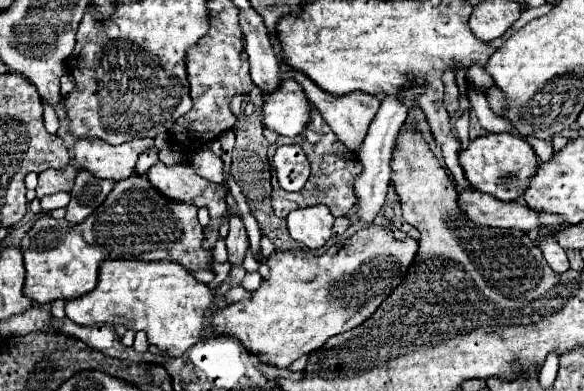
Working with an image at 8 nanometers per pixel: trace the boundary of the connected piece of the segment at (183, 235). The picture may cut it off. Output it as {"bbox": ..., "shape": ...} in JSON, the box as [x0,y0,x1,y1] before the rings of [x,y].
{"bbox":[22,175,214,303],"shape":[[[130,175],[128,179],[116,181],[114,189],[106,197],[106,203],[100,205],[86,221],[82,223],[66,223],[64,219],[54,219],[50,215],[44,215],[36,219],[34,227],[26,233],[22,239],[22,255],[26,265],[26,283],[24,293],[38,301],[38,303],[50,303],[54,299],[74,299],[90,293],[98,285],[98,269],[100,263],[106,259],[140,259],[140,261],[178,261],[188,271],[198,269],[212,269],[214,267],[214,253],[212,249],[202,247],[204,241],[204,229],[200,229],[200,223],[196,219],[198,207],[182,201],[166,199],[152,183],[146,179],[146,175]]]}

